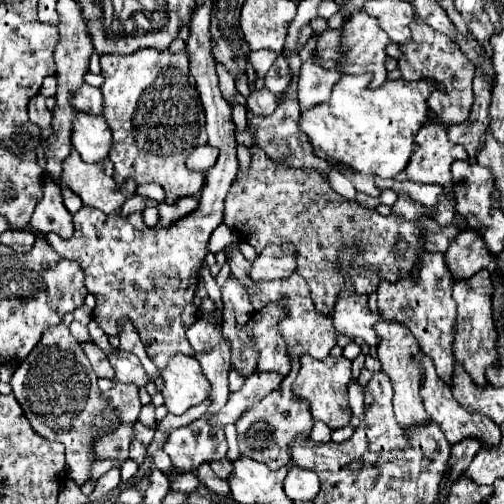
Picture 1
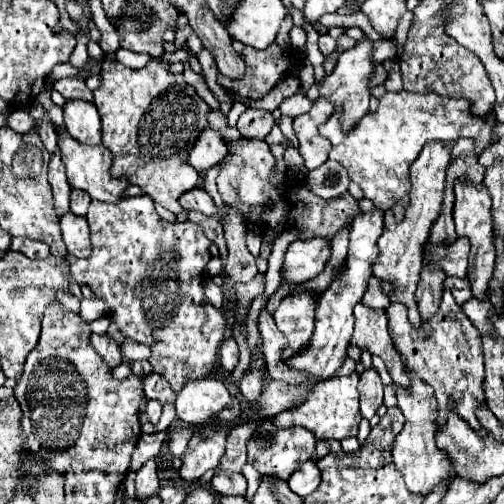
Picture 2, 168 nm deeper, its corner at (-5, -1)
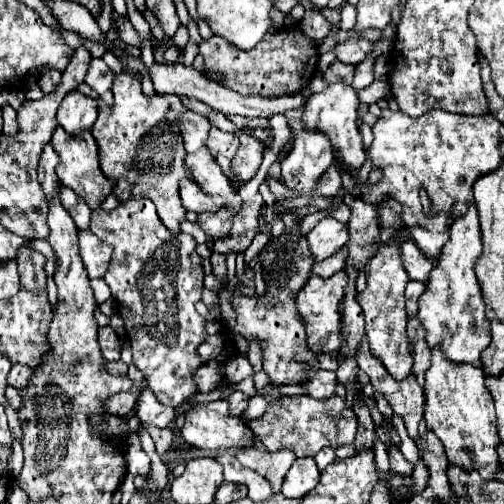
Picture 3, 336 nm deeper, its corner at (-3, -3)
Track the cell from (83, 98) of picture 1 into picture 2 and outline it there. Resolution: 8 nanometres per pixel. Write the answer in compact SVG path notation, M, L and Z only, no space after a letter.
M77 78L57 80L55 90L61 92L61 96L65 100L89 100L89 102L93 102L93 92L85 86L83 80L77 80Z

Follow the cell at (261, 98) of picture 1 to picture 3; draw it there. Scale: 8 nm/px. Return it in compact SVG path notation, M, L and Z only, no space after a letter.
M251 128L237 132L237 136L241 140L241 146L233 158L233 174L237 176L237 180L233 180L235 188L249 182L257 174L263 160L263 144L251 136Z

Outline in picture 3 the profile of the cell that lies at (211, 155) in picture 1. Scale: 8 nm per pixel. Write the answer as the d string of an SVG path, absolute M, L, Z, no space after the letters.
M191 110L181 114L179 120L179 128L181 128L181 136L183 136L183 144L187 152L195 152L201 146L205 146L205 140L209 136L209 120L201 114L195 114Z

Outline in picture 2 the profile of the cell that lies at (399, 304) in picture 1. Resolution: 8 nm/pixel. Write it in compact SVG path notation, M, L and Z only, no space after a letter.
M443 290L439 310L429 318L429 322L423 322L419 328L411 326L407 320L407 308L403 308L399 302L389 304L385 310L389 318L389 330L393 336L393 342L403 356L403 362L407 362L409 370L419 374L423 382L427 382L437 396L439 404L439 424L447 420L447 396L453 398L455 412L469 422L471 428L475 428L481 436L485 436L485 428L475 418L475 408L485 402L483 396L483 354L481 354L481 342L479 332L469 322L469 318L463 314L461 306L455 302L449 290Z

